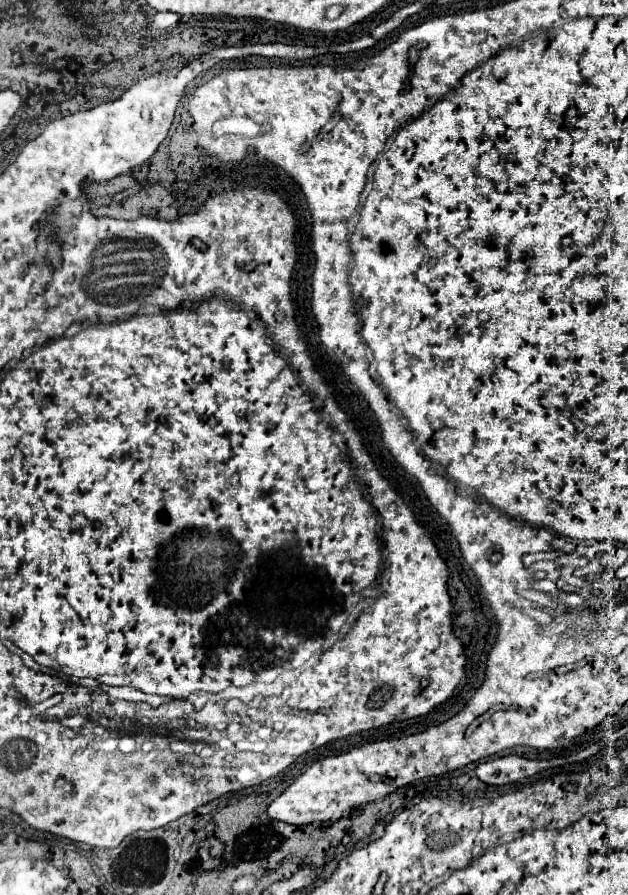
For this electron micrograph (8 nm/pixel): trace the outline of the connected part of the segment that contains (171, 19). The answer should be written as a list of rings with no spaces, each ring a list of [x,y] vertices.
[[[164,11],[164,13],[156,13],[156,15],[154,15],[152,25],[154,25],[156,29],[170,29],[176,21],[178,21],[178,15],[176,15],[176,13]]]

